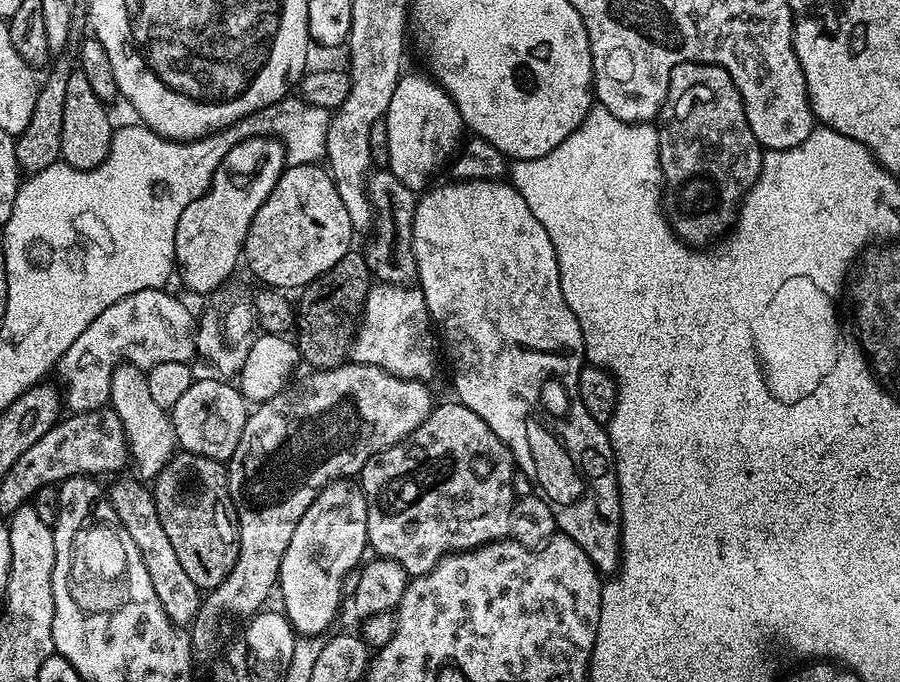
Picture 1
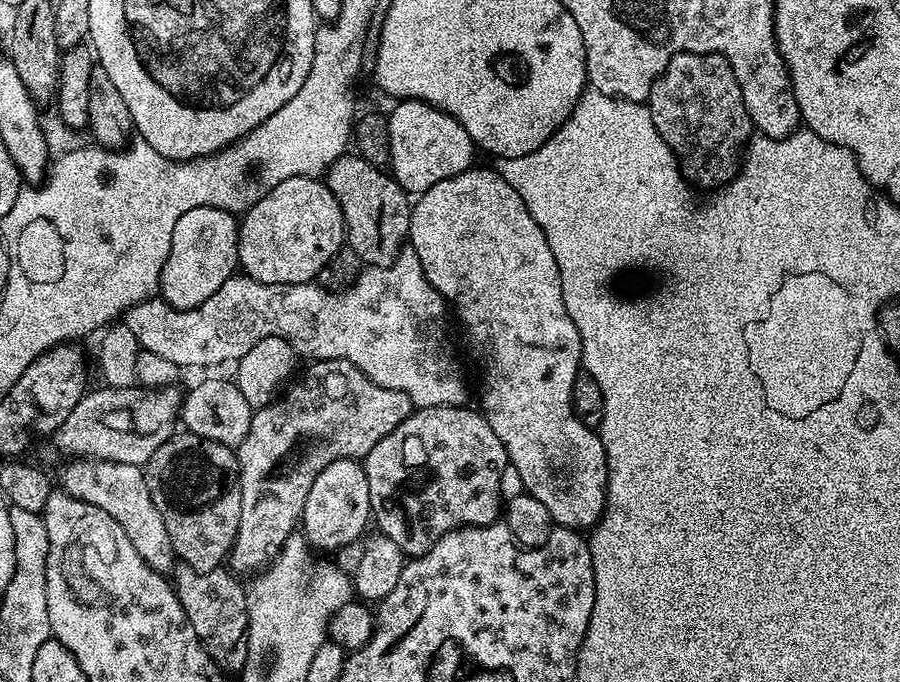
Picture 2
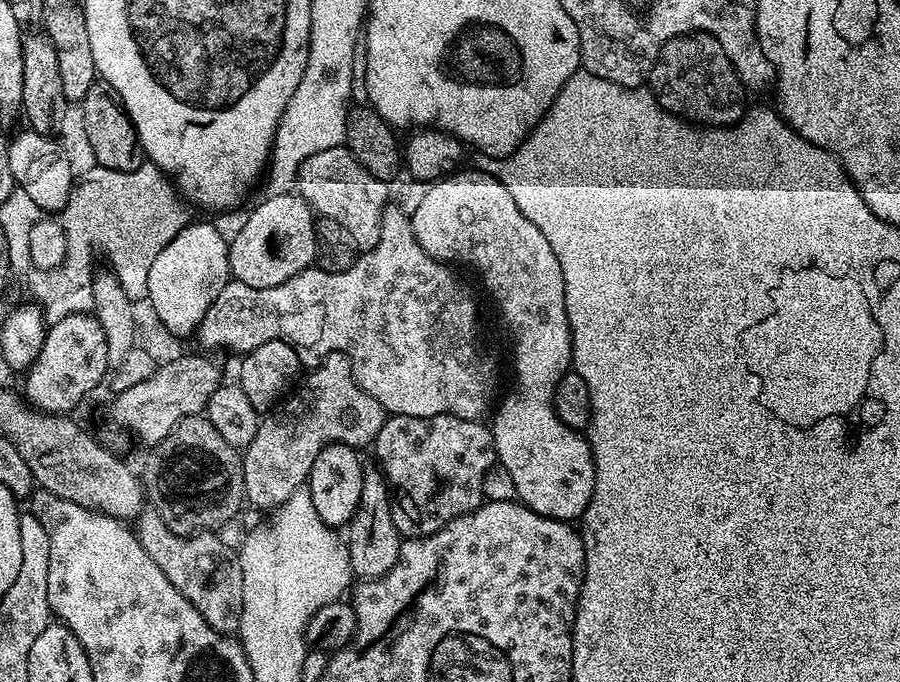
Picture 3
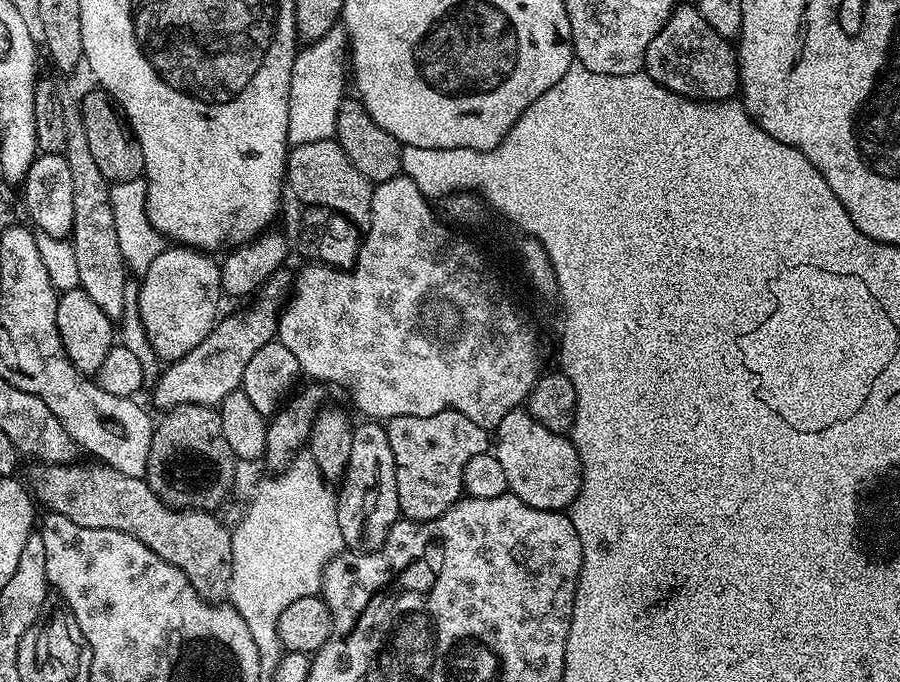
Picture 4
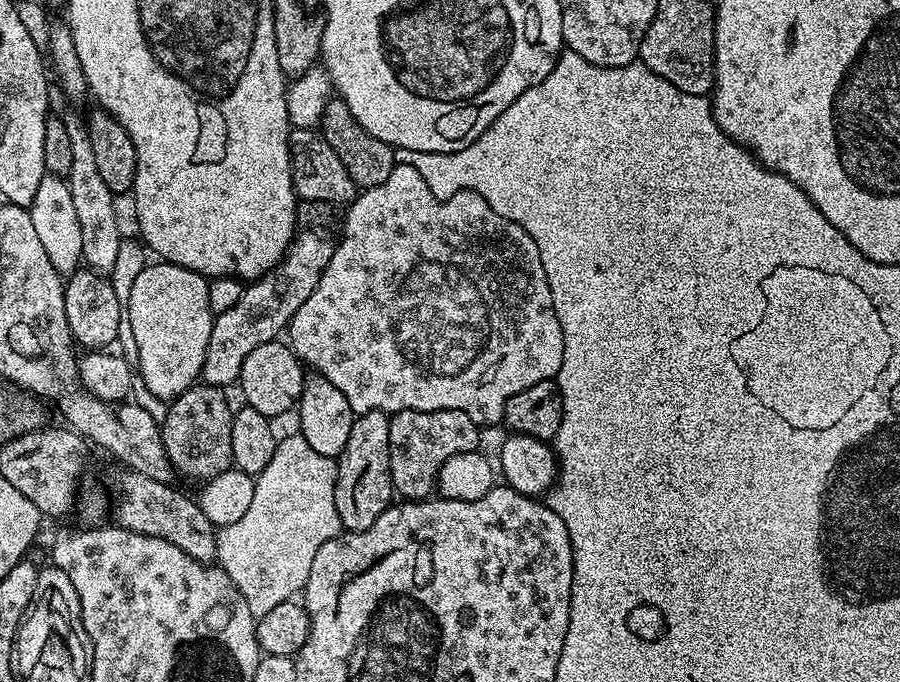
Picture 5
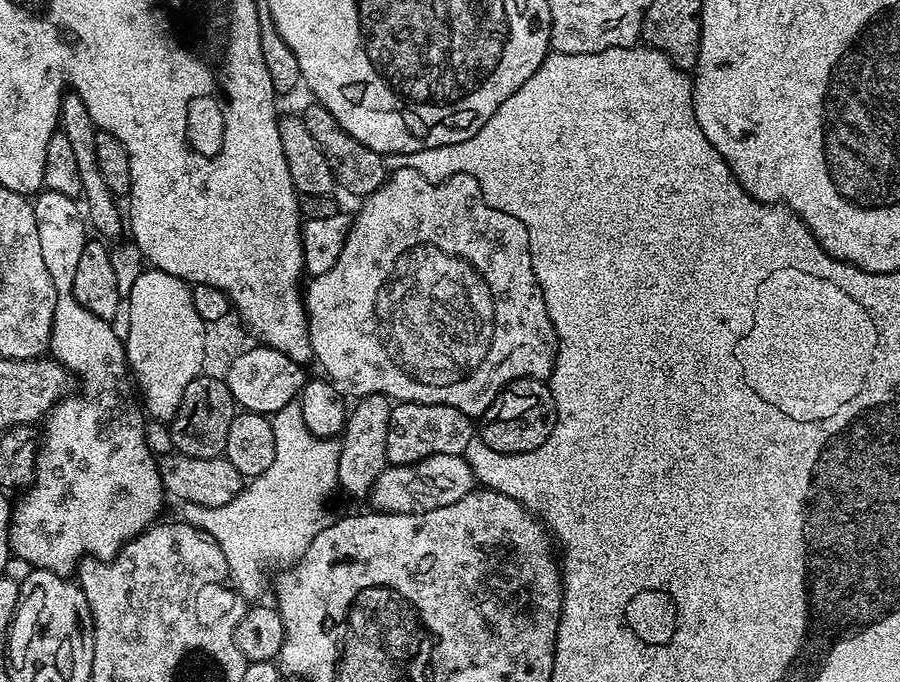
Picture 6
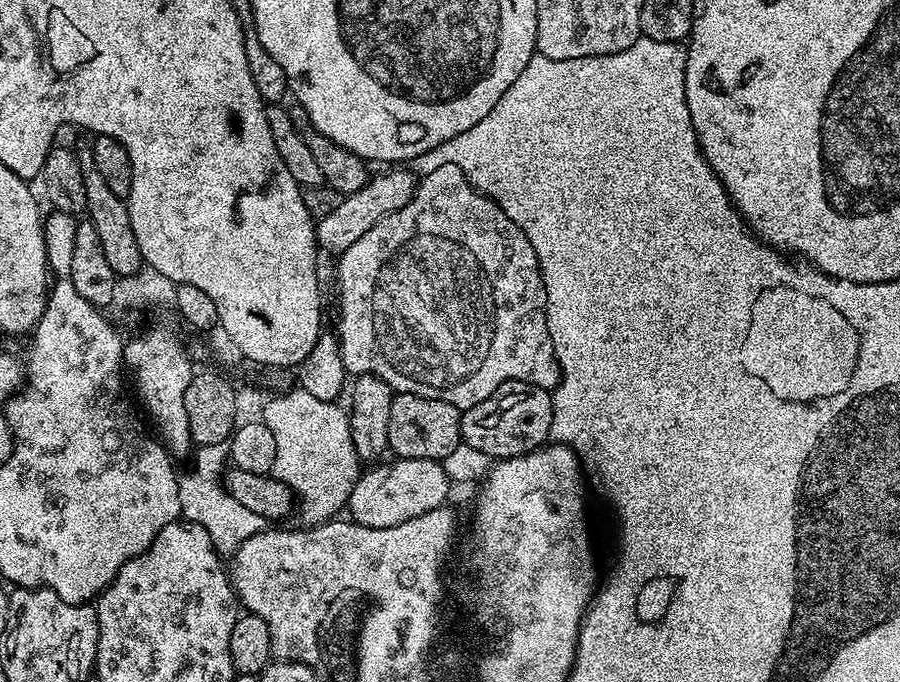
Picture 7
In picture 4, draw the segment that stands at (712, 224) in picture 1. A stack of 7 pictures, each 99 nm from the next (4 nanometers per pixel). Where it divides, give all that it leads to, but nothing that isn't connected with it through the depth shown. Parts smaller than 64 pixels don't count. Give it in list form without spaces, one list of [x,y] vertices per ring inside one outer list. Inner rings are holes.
[[[691,3],[673,8],[670,18],[654,34],[654,42],[646,46],[643,71],[666,90],[701,102],[723,102],[737,95],[740,87],[738,56],[725,37],[710,26],[706,18]]]

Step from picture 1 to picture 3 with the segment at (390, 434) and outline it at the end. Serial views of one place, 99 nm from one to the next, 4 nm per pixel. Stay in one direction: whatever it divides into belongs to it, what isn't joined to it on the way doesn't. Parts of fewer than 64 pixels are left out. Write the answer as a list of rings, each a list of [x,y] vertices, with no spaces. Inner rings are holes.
[[[330,353],[309,372],[312,373],[300,389],[297,387],[279,407],[261,419],[254,442],[243,449],[244,494],[247,503],[256,508],[275,510],[290,498],[290,494],[301,491],[310,466],[314,466],[314,458],[318,458],[328,444],[345,444],[364,450],[367,444],[369,447],[375,441],[378,430],[384,425],[384,408],[378,398],[370,398],[370,394],[362,390],[346,353]]]

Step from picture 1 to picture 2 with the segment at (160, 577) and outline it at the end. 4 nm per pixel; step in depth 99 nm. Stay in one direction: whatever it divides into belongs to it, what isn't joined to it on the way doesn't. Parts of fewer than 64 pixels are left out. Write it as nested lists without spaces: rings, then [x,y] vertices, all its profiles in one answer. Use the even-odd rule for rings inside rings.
[[[76,458],[64,468],[58,484],[63,491],[70,493],[74,498],[82,502],[90,502],[90,506],[98,506],[98,510],[106,510],[122,530],[126,530],[126,538],[134,542],[134,550],[142,554],[142,558],[149,564],[154,571],[161,574],[168,574],[175,569],[178,557],[172,543],[170,534],[166,534],[166,522],[162,522],[162,514],[158,514],[158,506],[154,506],[154,498],[150,498],[150,486],[146,486],[144,469],[139,464],[127,464],[126,462],[106,462],[105,460],[90,460],[87,458]]]

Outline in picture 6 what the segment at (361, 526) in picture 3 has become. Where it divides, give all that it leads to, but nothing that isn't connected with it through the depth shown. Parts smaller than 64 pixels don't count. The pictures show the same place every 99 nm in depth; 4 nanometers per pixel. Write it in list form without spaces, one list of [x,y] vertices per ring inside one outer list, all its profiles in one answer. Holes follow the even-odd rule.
[[[361,396],[355,401],[357,404],[351,405],[346,419],[342,424],[342,435],[339,437],[340,461],[338,462],[339,487],[344,488],[352,496],[367,497],[379,475],[384,468],[389,466],[386,458],[386,430],[390,426],[390,414],[392,413],[393,401],[386,396]]]

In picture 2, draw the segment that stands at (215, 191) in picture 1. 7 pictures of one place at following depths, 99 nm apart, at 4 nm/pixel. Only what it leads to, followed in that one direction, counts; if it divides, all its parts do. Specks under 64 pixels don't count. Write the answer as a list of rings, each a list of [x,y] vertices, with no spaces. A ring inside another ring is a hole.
[[[198,206],[186,210],[174,226],[170,242],[170,254],[166,266],[162,266],[159,295],[175,308],[197,308],[222,282],[237,275],[238,258],[238,220],[233,213],[224,208]]]

